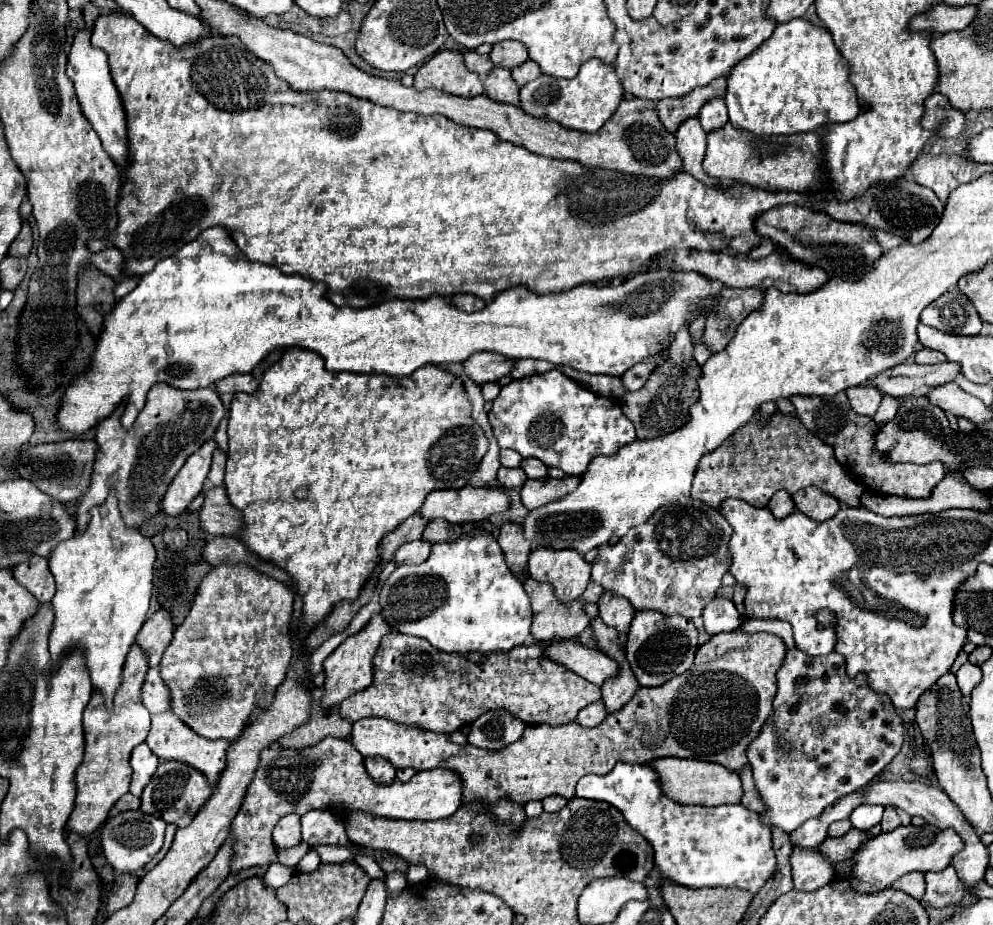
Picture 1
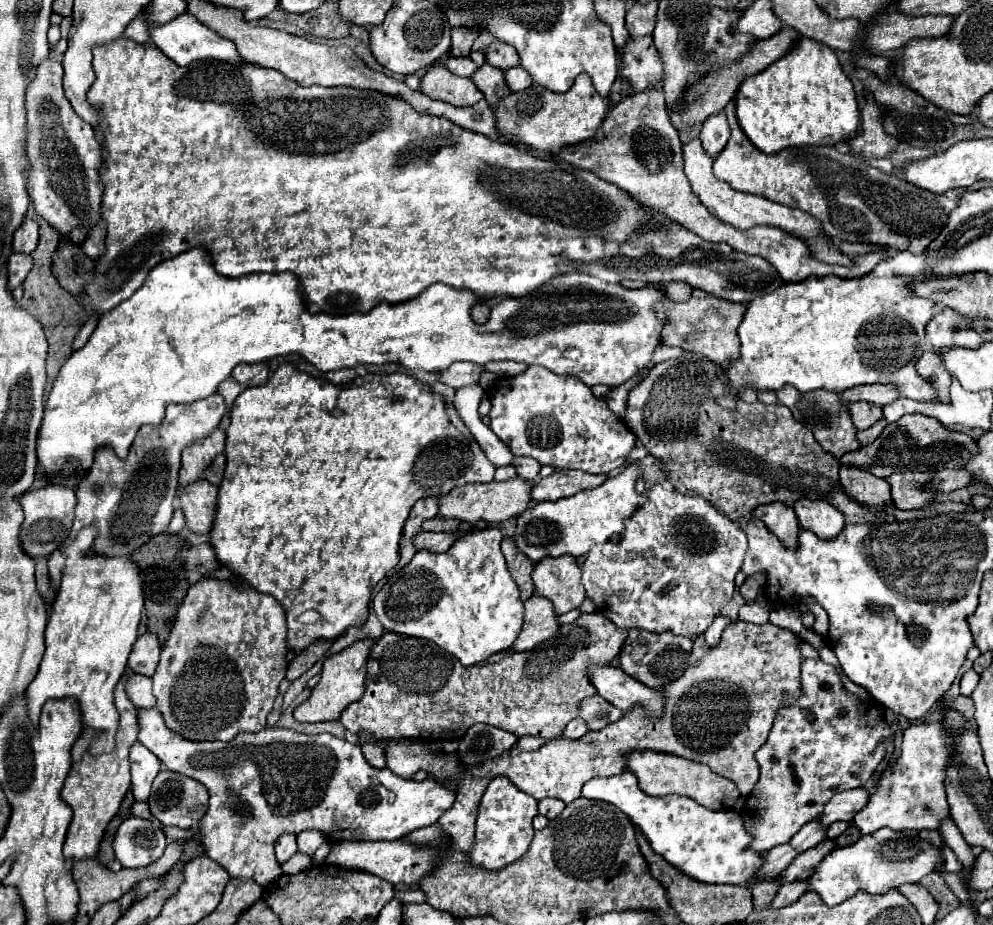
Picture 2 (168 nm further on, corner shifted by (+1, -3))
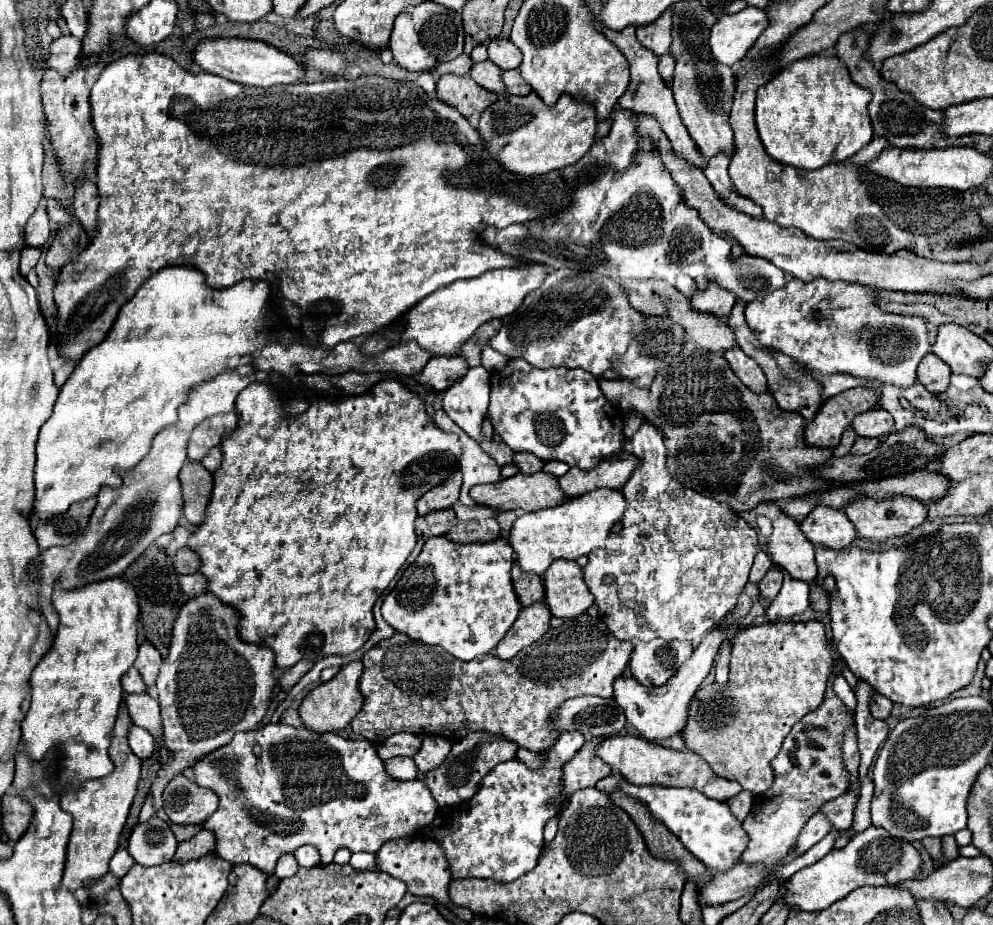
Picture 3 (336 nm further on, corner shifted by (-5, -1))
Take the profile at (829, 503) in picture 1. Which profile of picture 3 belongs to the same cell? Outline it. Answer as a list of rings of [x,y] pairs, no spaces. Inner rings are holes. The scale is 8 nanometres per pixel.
[[[816,506],[800,528],[814,546],[826,546],[832,550],[842,550],[856,538],[856,530],[846,514],[842,510],[830,510],[828,506]]]

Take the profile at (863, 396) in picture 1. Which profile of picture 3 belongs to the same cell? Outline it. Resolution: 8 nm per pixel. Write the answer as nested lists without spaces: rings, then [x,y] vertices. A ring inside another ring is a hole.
[[[876,408],[876,410],[868,410],[868,412],[860,414],[858,418],[854,418],[852,428],[854,428],[856,436],[882,438],[882,436],[888,436],[894,432],[894,420],[886,410]]]

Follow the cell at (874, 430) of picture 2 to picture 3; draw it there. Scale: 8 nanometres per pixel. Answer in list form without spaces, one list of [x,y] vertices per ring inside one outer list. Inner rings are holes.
[[[856,438],[856,442],[852,444],[850,454],[868,454],[878,446],[878,440],[874,438]]]

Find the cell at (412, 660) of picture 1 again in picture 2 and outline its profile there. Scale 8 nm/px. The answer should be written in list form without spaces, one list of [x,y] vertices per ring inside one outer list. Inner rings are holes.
[[[600,612],[582,614],[572,626],[564,624],[560,634],[538,644],[530,652],[508,650],[500,656],[492,656],[486,662],[474,666],[462,666],[456,658],[448,656],[442,648],[428,640],[418,640],[410,636],[400,636],[396,632],[384,632],[370,650],[366,692],[360,702],[350,704],[342,714],[340,722],[346,730],[370,732],[376,738],[414,738],[414,740],[460,740],[462,734],[478,722],[492,724],[514,732],[520,736],[560,736],[566,724],[580,714],[580,702],[596,694],[590,680],[586,678],[586,668],[592,664],[610,664],[620,652],[626,630],[618,628]]]

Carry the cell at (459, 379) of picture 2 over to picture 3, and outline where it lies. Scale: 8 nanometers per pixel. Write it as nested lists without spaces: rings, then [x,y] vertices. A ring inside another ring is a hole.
[[[434,356],[428,360],[424,370],[418,376],[420,384],[430,386],[436,392],[444,392],[452,386],[462,374],[466,374],[468,366],[462,362],[462,356]]]

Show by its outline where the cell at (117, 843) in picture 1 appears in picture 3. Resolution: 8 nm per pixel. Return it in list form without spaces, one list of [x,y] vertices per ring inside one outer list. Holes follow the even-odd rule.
[[[158,816],[138,824],[128,840],[130,856],[142,866],[158,866],[174,858],[178,840],[174,838],[170,824]]]

